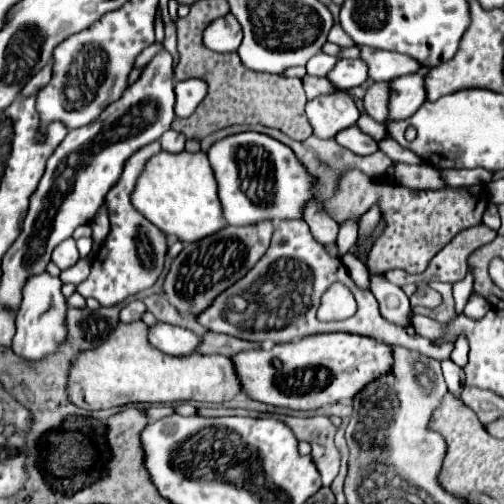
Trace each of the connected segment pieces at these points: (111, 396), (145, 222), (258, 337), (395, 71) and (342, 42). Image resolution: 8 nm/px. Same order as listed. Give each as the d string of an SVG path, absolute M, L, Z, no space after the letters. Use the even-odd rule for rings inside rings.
M133 321L133 325L119 323L103 345L81 353L81 357L73 361L73 373L69 373L69 397L77 407L95 411L137 403L227 403L243 391L231 357L201 353L171 357L149 343L147 329L149 327L143 321Z
M155 141L153 145L145 145L145 149L139 149L137 155L133 155L125 163L121 181L107 193L105 201L109 209L111 231L107 239L103 241L103 245L99 247L99 251L93 255L89 277L77 285L77 291L83 297L93 297L103 307L113 307L117 303L123 303L127 297L153 287L153 283L163 271L165 253L167 253L167 237L147 217L143 217L131 203L131 193L135 191L139 175L145 171L147 161L157 153L161 153L159 141Z
M279 221L277 227L275 227L275 233L273 233L273 239L271 239L271 247L267 249L267 253L259 259L259 263L241 279L237 281L235 285L231 285L225 293L221 293L221 297L217 297L217 301L213 301L213 305L209 309L205 309L205 313L201 313L201 317L197 317L197 321L201 325L205 325L209 331L215 331L215 333L227 333L227 335L233 335L233 337L239 337L239 339L247 339L247 341L267 341L271 339L273 343L291 343L291 341L299 341L307 335L315 335L315 333L329 333L329 331L345 331L345 333L357 333L357 335L367 335L367 337L373 337L377 341L385 341L389 345L403 345L403 347L409 347L409 349L415 349L423 355L429 355L429 357L435 357L439 361L447 359L449 353L453 351L453 343L445 341L445 343L439 343L433 345L429 343L425 337L421 335L415 335L415 337L409 337L405 333L403 327L399 325L393 325L389 321L385 321L379 313L379 307L377 307L377 301L373 297L371 291L361 291L349 277L345 265L339 261L339 259L333 259L325 253L323 245L317 243L309 231L309 225L305 221ZM333 283L343 283L355 297L357 301L357 313L351 317L351 319L345 319L345 321L335 321L335 323L321 323L317 321L315 313L317 313L317 307L319 307L319 299L321 295L329 289L329 285Z
M359 47L361 59L369 65L369 79L371 81L393 81L403 75L413 75L421 69L421 63L409 55L373 49L373 47Z
M339 23L333 25L333 29L331 29L331 33L329 33L329 41L331 41L331 43L337 43L339 47L353 47L353 45L355 45L353 39L343 31L343 27L341 27Z

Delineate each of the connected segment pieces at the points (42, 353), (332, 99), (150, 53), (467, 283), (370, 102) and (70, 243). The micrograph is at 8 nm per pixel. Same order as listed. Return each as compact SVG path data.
M49 273L33 275L23 287L23 303L17 311L17 333L13 337L13 351L27 361L41 361L55 355L67 341L67 301L61 293L61 279Z
M347 91L315 97L307 103L305 111L313 135L319 139L333 139L341 129L349 129L359 119L359 111Z
M157 42L145 48L137 57L134 68L145 66L163 48L164 48L163 44Z
M468 270L465 278L453 284L453 297L455 301L455 311L457 315L463 313L466 302L473 291L474 277Z
M373 83L365 95L365 111L379 123L385 121L385 101L389 83Z
M69 237L69 239L65 239L63 243L59 243L59 245L53 249L51 261L53 261L59 269L69 269L71 265L75 265L75 263L79 261L79 253L77 253L77 247L75 247L75 239Z

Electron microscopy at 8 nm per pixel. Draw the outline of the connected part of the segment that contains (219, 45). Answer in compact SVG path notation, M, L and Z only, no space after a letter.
M231 13L211 21L203 31L203 45L217 53L233 53L239 49L243 39L241 25L237 25Z

